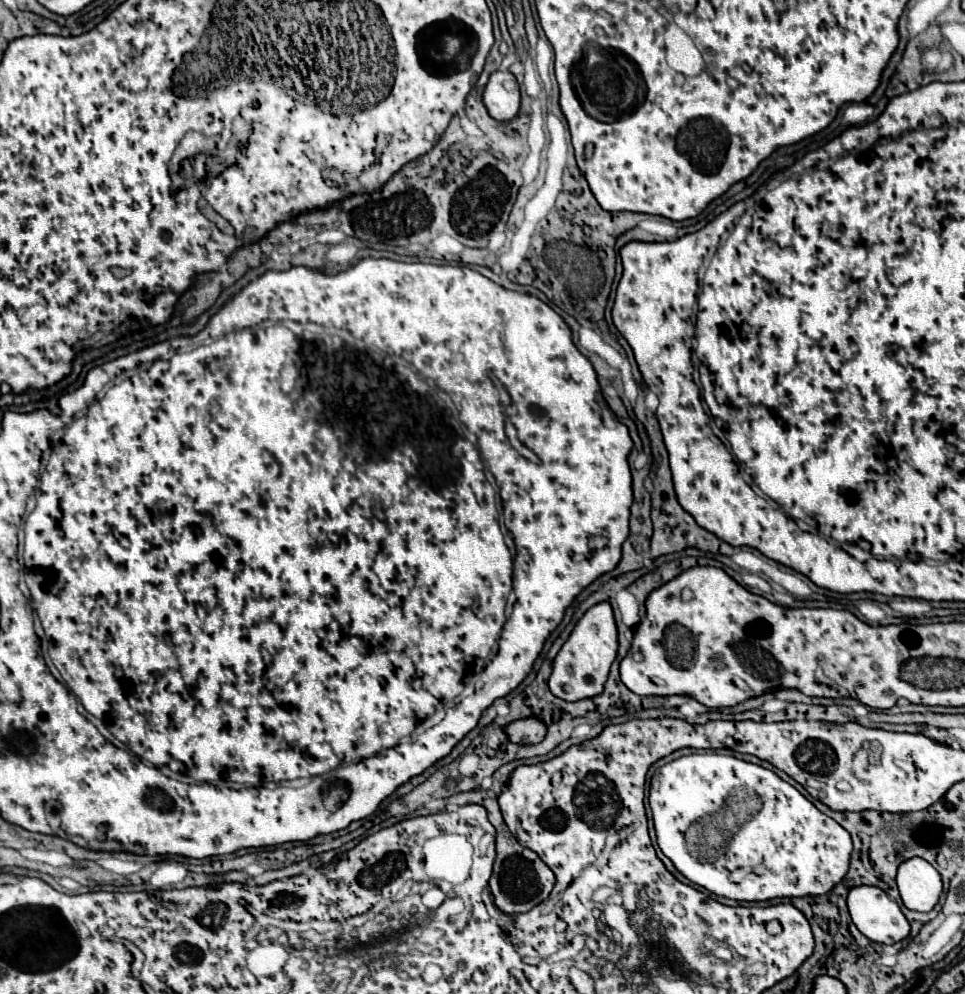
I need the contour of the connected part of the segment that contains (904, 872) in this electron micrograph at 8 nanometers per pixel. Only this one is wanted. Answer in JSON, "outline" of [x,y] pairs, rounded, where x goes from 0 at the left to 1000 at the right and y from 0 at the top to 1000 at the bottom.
{"outline":[[[953,862],[933,868],[928,890],[935,908],[945,916],[966,916],[976,898],[974,878]]]}

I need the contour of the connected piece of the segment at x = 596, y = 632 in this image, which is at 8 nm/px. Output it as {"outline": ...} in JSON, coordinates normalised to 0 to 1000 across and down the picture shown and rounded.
{"outline":[[[620,607],[605,617],[605,621],[597,627],[589,645],[582,649],[580,657],[576,659],[574,675],[568,685],[570,695],[576,701],[589,706],[607,703],[607,665],[609,665],[609,701],[624,697],[632,669],[638,663],[638,653],[640,653],[640,635],[638,635],[634,611],[632,607]]]}

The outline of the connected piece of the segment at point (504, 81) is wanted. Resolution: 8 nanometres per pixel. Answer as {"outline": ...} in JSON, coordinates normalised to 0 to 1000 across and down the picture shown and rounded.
{"outline":[[[512,71],[502,90],[502,106],[514,122],[528,122],[539,114],[539,88],[528,71]]]}

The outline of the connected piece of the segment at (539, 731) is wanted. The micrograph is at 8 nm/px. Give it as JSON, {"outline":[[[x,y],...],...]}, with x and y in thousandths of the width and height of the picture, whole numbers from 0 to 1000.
{"outline":[[[543,721],[543,723],[535,723],[535,725],[526,727],[526,729],[522,731],[522,737],[524,737],[526,743],[528,743],[531,747],[535,747],[535,749],[541,747],[541,741],[545,741],[547,747],[555,749],[555,747],[560,747],[560,745],[564,743],[567,733],[561,724],[553,721]]]}

